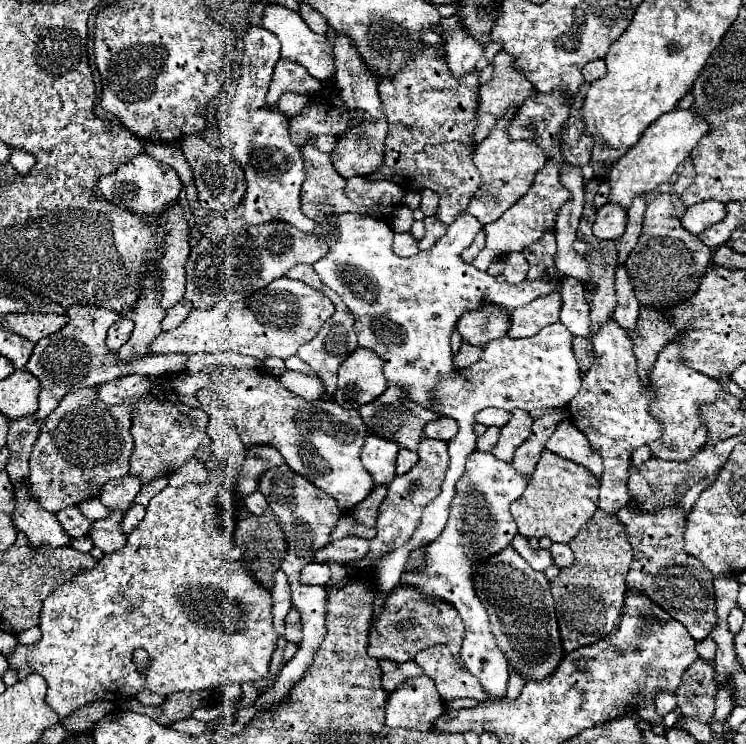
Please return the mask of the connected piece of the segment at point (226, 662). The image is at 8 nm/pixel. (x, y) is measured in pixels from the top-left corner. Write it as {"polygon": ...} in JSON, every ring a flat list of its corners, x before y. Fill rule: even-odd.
{"polygon":[[210,471,210,479,204,485,188,483,180,489,168,487,168,489,160,491,156,497,150,499,144,519,128,535,126,545,122,549,118,549,114,553,106,553,100,561,96,561,96,567,90,567,88,571,76,571,76,575,72,575,72,579,68,583,62,583,60,587,56,587,56,591,52,595,46,597,44,607,42,607,42,615,40,615,42,639,32,647,18,643,14,647,14,651,4,655,8,665,16,671,22,667,30,667,32,673,38,673,46,679,46,683,48,683,46,703,58,713,60,721,64,721,64,717,68,717,72,711,76,711,92,701,104,701,104,699,106,701,114,701,114,699,122,701,122,699,134,697,142,689,150,689,162,697,168,697,170,693,176,693,176,691,204,691,204,689,216,689,218,685,224,685,224,683,268,681,270,659,272,659,272,653,276,651,276,643,278,643,278,635,274,631,274,621,272,621,272,597,270,597,270,591,262,589,254,581,254,577,246,573,246,567,242,563,234,563,234,561,224,559,224,551,228,551,228,539,234,537,234,521,236,519,238,519,236,479,230,479,228,475,222,475,218,471],[218,511,226,523,224,533,218,533,218,525,216,525],[136,649,146,649,150,655,150,667,144,673,138,673,132,663,132,653]]}

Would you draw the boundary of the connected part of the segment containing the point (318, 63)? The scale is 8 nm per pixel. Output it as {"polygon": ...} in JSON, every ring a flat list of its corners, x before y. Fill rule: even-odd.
{"polygon":[[266,5,264,7,264,15,262,15,262,27,272,31,281,43,281,58,300,63,302,67,308,69,308,73,316,79,320,79,324,85,330,83,330,79,334,77,334,57,332,57,332,47,326,39,326,35,318,35,314,33,310,27,306,27,304,19,300,19,300,15,288,7,282,5]]}

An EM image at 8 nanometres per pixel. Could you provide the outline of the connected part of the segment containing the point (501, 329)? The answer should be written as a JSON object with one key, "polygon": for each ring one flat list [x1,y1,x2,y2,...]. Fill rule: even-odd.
{"polygon":[[484,305,476,311,464,313,456,331,462,335,464,343,484,347,492,339,500,339,508,331,508,313,496,305]]}

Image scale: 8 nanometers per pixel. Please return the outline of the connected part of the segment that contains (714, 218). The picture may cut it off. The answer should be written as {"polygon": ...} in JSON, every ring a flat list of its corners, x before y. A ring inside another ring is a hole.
{"polygon":[[702,201,686,209,682,217,682,227,692,235,700,235,704,229,722,221,726,215,726,207,718,201]]}

